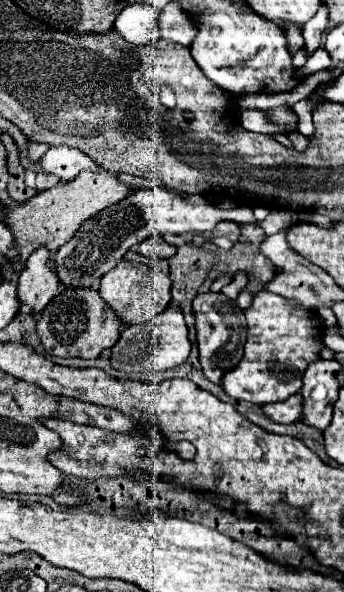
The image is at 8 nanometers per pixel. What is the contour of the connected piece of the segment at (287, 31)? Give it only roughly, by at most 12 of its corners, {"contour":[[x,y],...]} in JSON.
{"contour":[[280,23],[288,51],[296,53],[304,45],[302,27]]}

